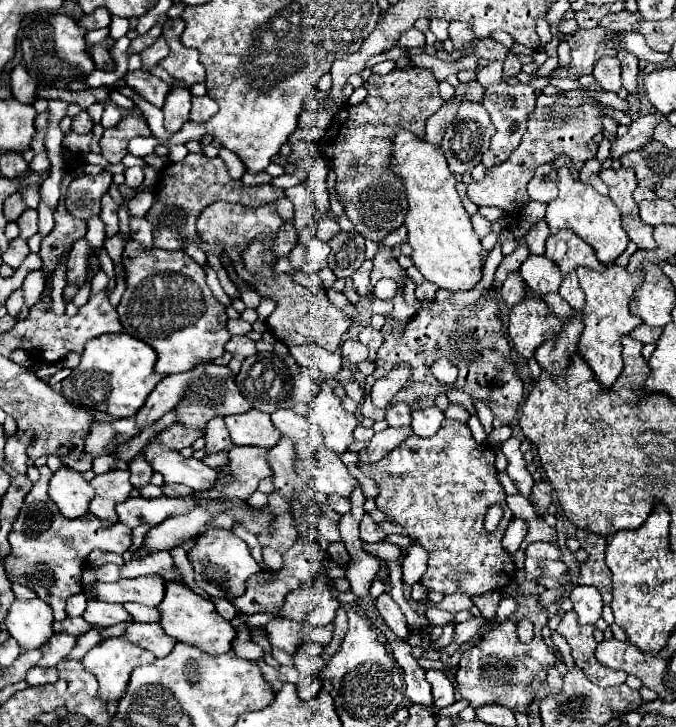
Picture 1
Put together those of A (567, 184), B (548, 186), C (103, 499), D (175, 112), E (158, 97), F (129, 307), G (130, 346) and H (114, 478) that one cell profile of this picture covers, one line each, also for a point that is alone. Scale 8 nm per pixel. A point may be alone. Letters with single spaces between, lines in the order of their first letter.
A
B
C H
D
E
F
G

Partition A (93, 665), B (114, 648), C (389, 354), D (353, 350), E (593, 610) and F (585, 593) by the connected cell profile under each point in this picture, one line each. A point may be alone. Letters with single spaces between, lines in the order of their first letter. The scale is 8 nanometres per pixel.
A B
C
D
E F

